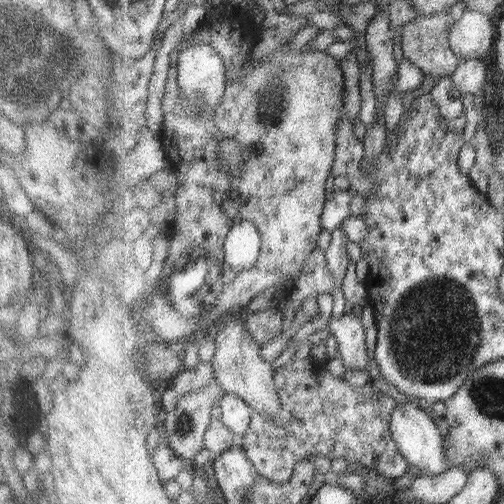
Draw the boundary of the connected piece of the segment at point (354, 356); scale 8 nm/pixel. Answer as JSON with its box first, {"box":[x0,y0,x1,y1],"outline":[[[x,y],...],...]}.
{"box":[328,310,369,370],"outline":[[[348,310],[341,318],[330,318],[328,327],[337,340],[342,364],[349,370],[365,370],[369,366],[369,352],[361,318]]]}

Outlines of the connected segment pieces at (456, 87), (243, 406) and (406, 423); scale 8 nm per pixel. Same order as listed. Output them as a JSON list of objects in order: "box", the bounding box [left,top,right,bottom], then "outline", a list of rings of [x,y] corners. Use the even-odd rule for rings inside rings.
[{"box":[452,58,487,102],"outline":[[[481,58],[463,60],[458,69],[452,73],[452,98],[459,102],[463,94],[479,94],[487,80],[487,63]]]},{"box":[220,394,254,437],"outline":[[[227,394],[220,401],[222,422],[239,437],[247,434],[254,411],[251,406],[235,394]]]},{"box":[391,403,450,475],"outline":[[[415,403],[397,406],[391,416],[393,439],[397,442],[400,452],[411,466],[415,466],[418,474],[436,475],[450,468],[445,457],[445,440],[433,418],[423,412]]]}]

